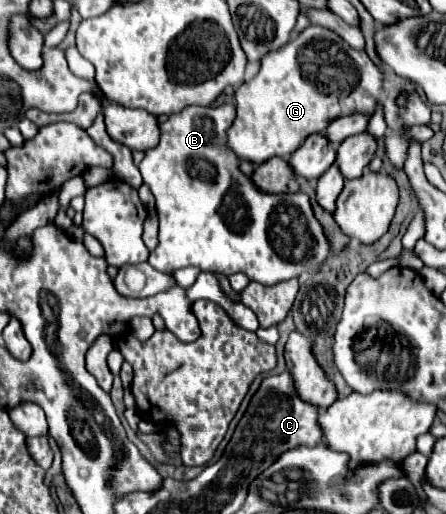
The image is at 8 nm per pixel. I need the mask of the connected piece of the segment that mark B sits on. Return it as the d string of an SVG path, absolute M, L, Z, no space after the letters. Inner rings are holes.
M223 102L219 106L187 106L183 112L173 114L163 124L159 124L159 130L161 130L159 144L155 148L147 150L143 162L139 164L143 182L149 186L149 190L155 196L155 202L157 202L155 206L157 206L157 216L159 216L159 244L149 254L147 262L159 272L171 272L171 270L187 268L187 266L195 266L203 272L217 272L217 274L225 274L225 276L235 274L235 272L243 272L243 274L249 276L249 280L255 280L263 286L271 286L271 284L277 284L277 282L283 282L283 280L289 280L289 278L297 278L299 274L303 274L307 270L317 272L319 266L329 256L329 242L323 236L323 230L321 230L319 222L313 216L309 198L301 192L297 192L297 194L277 194L277 196L275 194L263 194L253 186L249 176L239 172L239 158L233 152L229 152L227 146L225 146L225 134L227 134L227 128L233 124L233 120L235 120L235 106L229 104L229 102Z

